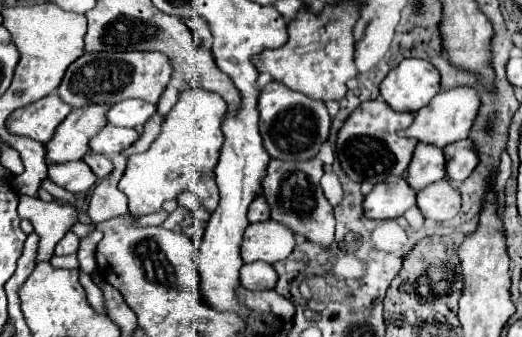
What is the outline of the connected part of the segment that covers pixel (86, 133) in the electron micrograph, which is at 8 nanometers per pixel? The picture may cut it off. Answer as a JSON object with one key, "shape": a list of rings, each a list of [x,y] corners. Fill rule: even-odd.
{"shape":[[[88,104],[82,108],[74,108],[62,126],[58,126],[54,138],[46,144],[48,162],[68,162],[80,160],[88,152],[88,142],[102,130],[106,122],[106,114],[110,104]]]}

